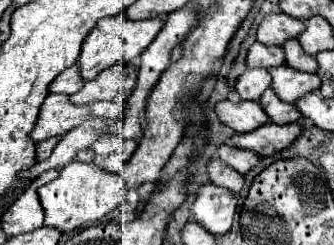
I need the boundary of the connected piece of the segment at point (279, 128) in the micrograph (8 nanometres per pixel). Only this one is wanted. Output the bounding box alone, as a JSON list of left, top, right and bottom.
[232,123,300,157]

